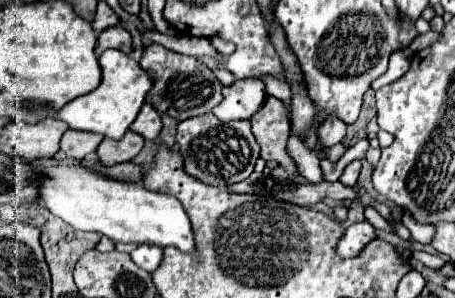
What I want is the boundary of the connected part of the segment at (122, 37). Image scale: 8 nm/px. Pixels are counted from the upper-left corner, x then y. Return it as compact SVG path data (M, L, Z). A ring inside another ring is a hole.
M114 25L114 27L104 29L98 35L96 55L104 53L106 49L120 49L122 53L130 53L132 51L132 37L130 37L130 33L122 25Z

